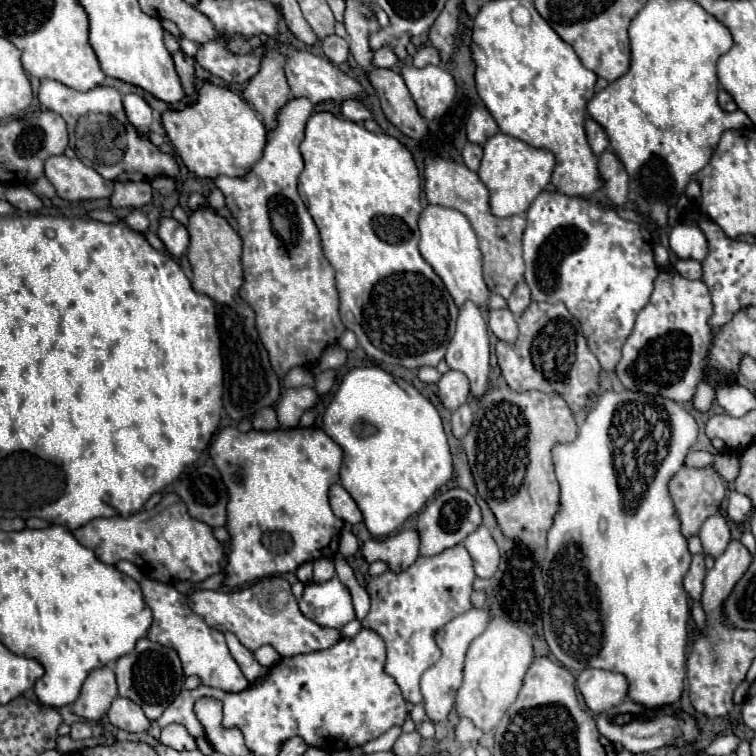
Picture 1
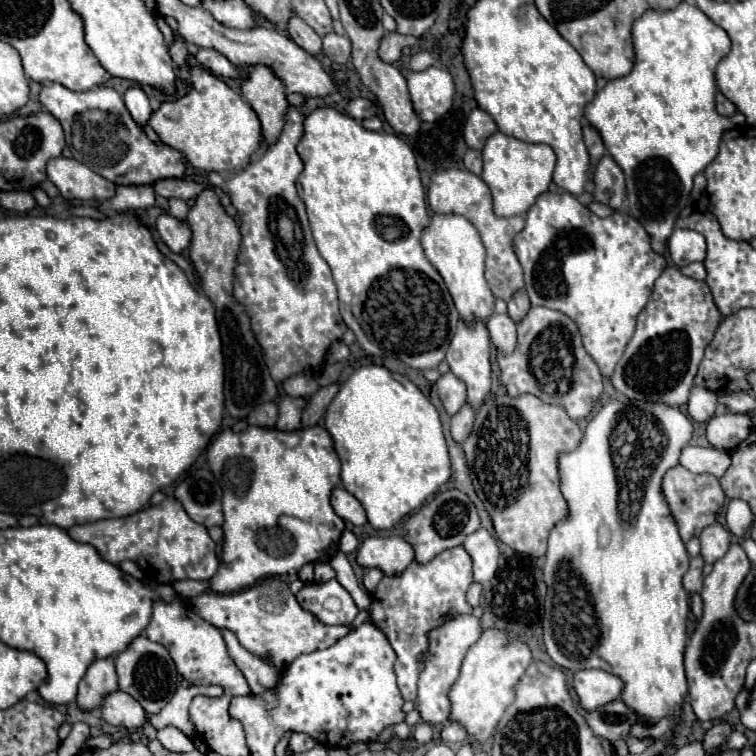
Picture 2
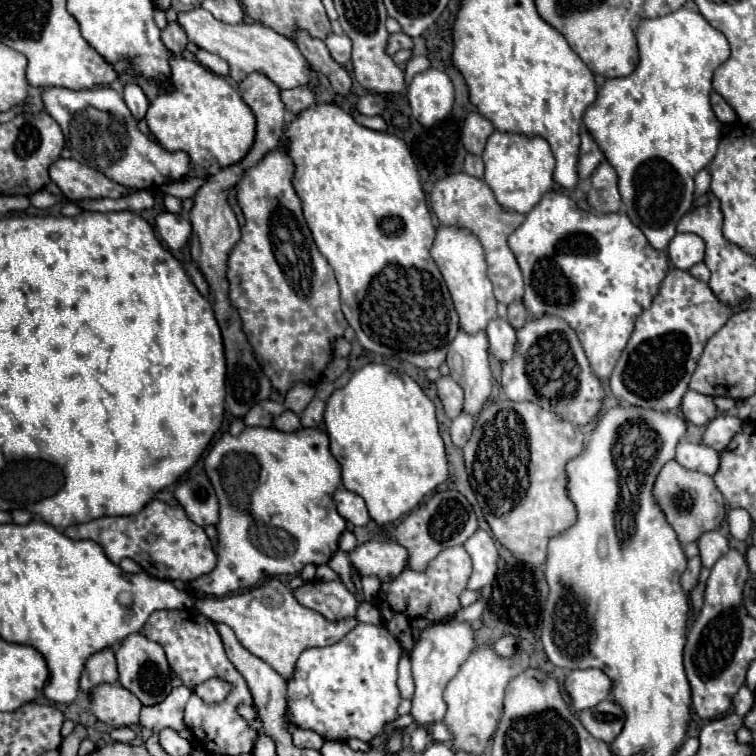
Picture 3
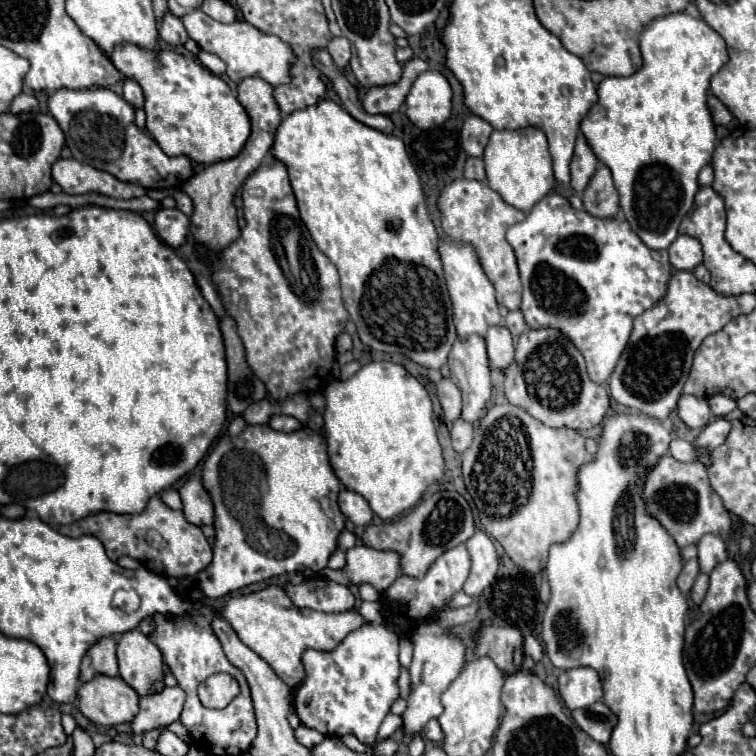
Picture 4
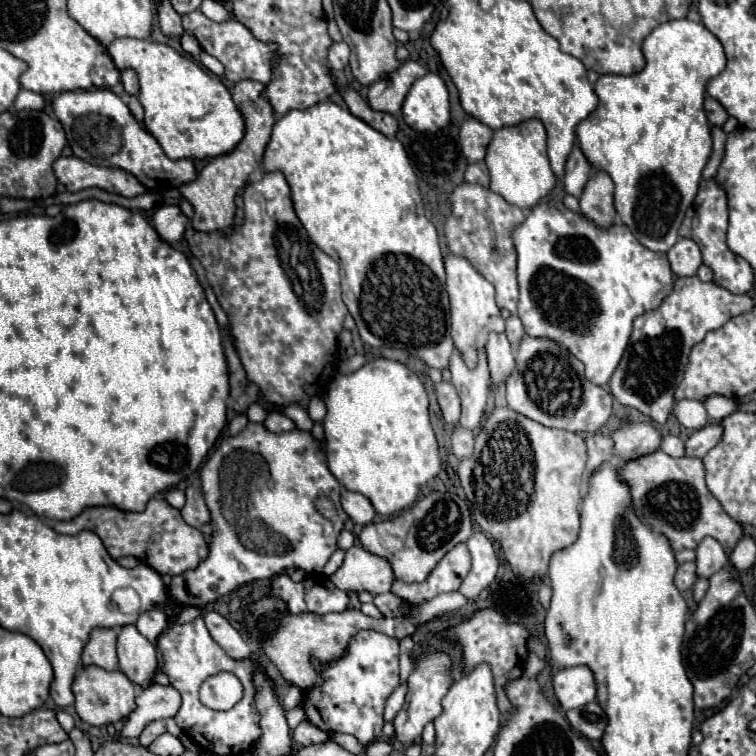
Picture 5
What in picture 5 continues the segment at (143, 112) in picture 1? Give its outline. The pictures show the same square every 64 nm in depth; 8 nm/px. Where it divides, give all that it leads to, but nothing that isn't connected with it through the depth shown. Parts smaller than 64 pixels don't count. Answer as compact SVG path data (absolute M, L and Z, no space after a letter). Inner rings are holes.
M130 68L122 70L120 74L122 74L122 84L124 84L124 90L126 90L128 94L138 94L138 76L136 76Z

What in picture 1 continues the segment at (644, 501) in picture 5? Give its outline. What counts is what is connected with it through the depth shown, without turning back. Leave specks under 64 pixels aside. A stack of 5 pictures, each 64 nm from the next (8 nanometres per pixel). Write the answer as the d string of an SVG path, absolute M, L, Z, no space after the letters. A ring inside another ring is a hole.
M682 466L676 472L676 476L670 480L668 490L670 490L670 496L674 500L674 508L676 508L676 514L680 518L684 538L696 536L700 532L700 526L704 524L704 520L708 516L712 516L712 512L718 512L718 508L726 496L726 484L722 482L722 476L718 476L712 468L694 470L694 468Z

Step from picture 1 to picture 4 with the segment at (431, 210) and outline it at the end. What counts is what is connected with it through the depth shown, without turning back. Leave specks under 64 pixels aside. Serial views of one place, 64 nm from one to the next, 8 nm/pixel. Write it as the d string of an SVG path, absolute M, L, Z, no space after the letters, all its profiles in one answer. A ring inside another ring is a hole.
M444 238L444 242L440 242L438 250L440 250L442 266L444 266L448 294L450 294L450 300L452 300L452 312L454 312L452 316L454 316L458 338L466 340L472 334L478 334L478 336L484 338L486 330L490 326L504 324L502 316L498 312L496 298L494 298L494 286L486 278L480 262L478 262L478 256L476 256L476 252L474 252L474 248L470 244L456 246L454 242Z

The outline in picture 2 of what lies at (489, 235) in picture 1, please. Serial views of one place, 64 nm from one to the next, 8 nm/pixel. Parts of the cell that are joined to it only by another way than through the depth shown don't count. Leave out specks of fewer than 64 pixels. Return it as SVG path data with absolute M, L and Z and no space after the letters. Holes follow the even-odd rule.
M438 170L432 174L432 182L428 188L428 204L434 214L460 214L466 220L474 224L478 230L482 244L486 248L486 280L494 292L496 298L508 302L516 292L524 290L524 278L522 278L522 266L512 250L512 238L524 228L524 216L514 216L514 218L500 218L494 214L492 208L492 194L488 184L468 172L468 170Z

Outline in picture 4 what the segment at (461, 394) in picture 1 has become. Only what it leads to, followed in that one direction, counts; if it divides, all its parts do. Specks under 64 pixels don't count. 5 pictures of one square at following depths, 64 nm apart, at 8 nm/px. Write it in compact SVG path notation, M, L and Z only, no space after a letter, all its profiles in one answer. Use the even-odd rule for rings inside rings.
M442 378L436 384L436 392L438 392L438 400L442 404L446 422L458 420L460 412L462 412L462 400L460 400L460 390L456 388L456 384L450 378Z

